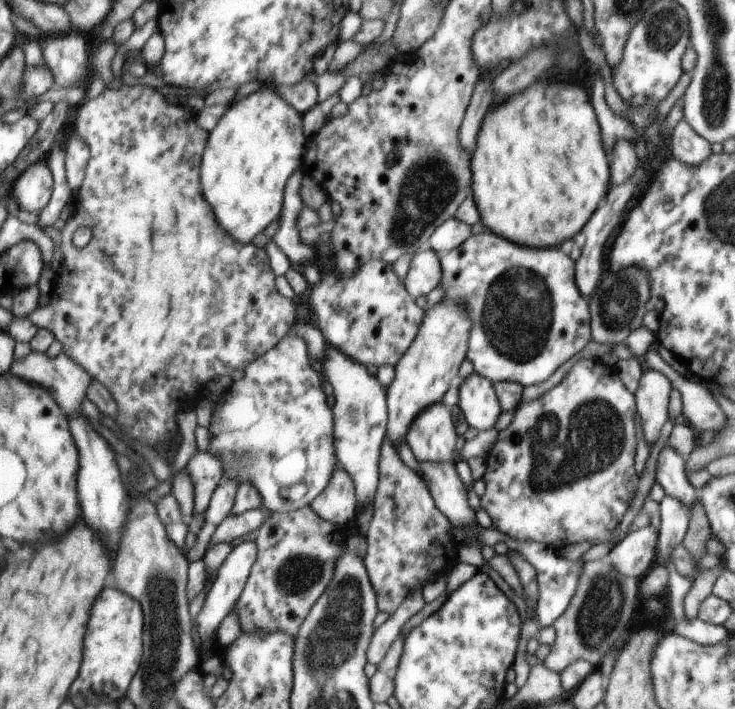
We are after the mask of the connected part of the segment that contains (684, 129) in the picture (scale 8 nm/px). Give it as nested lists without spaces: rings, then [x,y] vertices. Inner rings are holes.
[[[683,119],[670,132],[667,146],[671,156],[687,166],[699,166],[710,154],[710,144]]]

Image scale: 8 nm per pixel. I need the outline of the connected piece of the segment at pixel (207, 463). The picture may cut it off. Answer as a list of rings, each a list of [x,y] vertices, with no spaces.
[[[197,450],[186,464],[186,469],[195,487],[195,516],[204,516],[209,508],[213,493],[225,479],[225,466],[219,456],[208,450]]]

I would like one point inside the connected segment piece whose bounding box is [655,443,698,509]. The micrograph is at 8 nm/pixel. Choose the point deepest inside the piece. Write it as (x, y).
(669, 468)

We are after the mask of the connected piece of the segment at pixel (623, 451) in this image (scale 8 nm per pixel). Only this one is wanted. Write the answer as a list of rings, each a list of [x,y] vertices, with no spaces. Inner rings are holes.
[[[581,358],[577,360],[569,372],[562,376],[561,382],[543,392],[539,398],[521,404],[519,402],[513,412],[511,422],[502,430],[497,432],[495,444],[486,452],[484,457],[485,472],[482,475],[484,483],[484,493],[480,496],[480,508],[483,508],[491,520],[492,528],[495,528],[505,536],[511,536],[515,540],[525,540],[531,542],[543,542],[548,548],[556,552],[561,552],[564,546],[573,543],[589,542],[589,546],[610,540],[613,526],[619,522],[623,516],[627,502],[633,496],[635,484],[639,478],[633,472],[633,454],[635,454],[635,409],[633,408],[633,394],[625,390],[625,386],[620,378],[617,378],[618,370],[615,366],[605,366],[597,362],[596,358]]]

